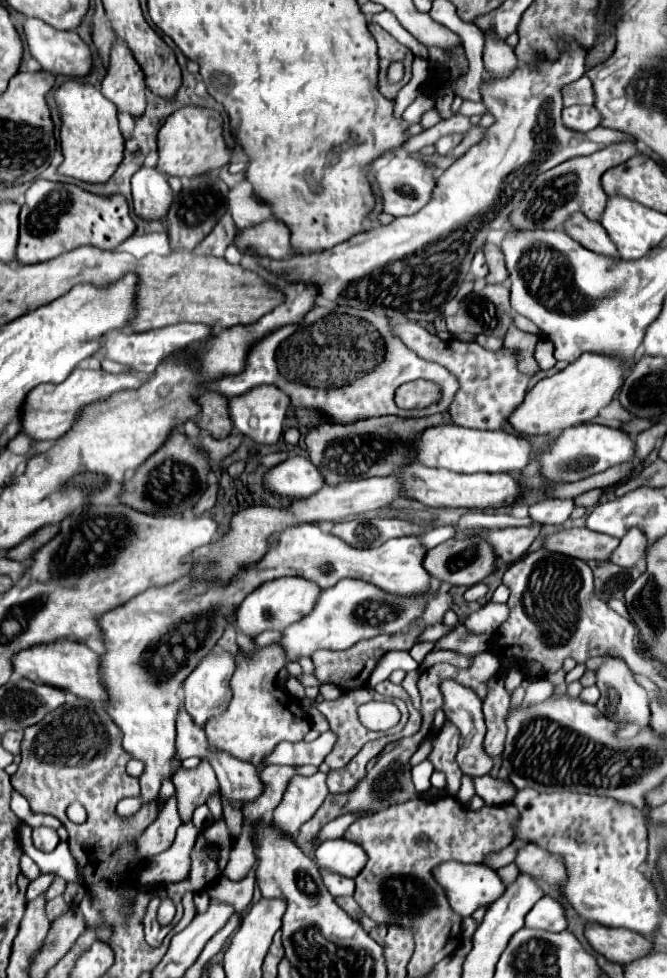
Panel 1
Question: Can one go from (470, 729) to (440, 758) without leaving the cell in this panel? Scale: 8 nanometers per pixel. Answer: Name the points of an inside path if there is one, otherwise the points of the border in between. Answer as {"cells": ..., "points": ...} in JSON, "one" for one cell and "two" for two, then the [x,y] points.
{"cells":"two","points":[[447,720],[454,724],[460,732],[459,751],[456,755],[456,761],[464,775]]}

